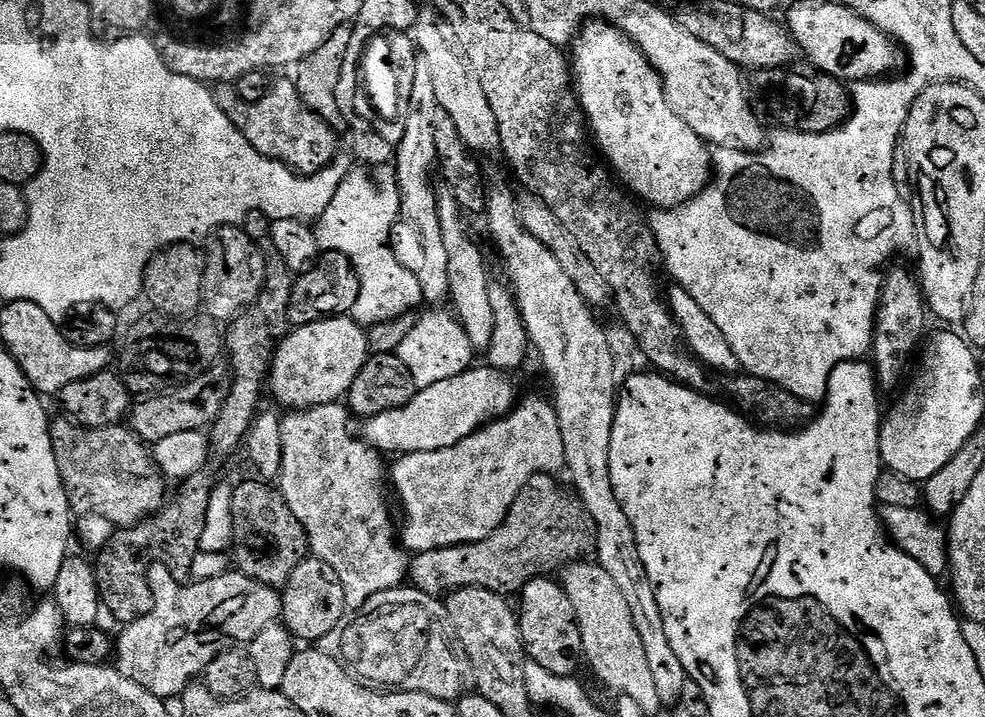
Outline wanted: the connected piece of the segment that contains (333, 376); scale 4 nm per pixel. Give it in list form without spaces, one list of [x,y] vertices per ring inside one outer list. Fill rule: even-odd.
[[[347,315],[329,316],[315,320],[312,324],[293,327],[284,339],[276,346],[270,361],[270,371],[266,376],[266,384],[272,388],[272,396],[284,407],[284,410],[299,410],[320,407],[323,404],[335,404],[343,401],[348,395],[358,370],[368,360],[368,333],[355,320]]]

